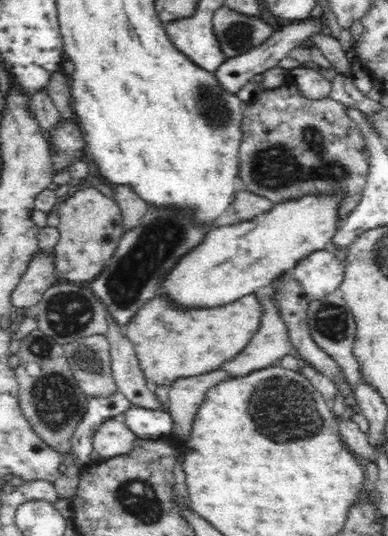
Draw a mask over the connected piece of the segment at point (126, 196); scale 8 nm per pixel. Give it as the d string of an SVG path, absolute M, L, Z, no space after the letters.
M116 184L114 189L116 189L116 191L114 191L114 193L116 193L114 200L118 206L122 208L122 220L124 220L126 229L140 225L143 217L152 208L152 205L148 204L148 200L144 200L144 198L134 190L134 186Z

